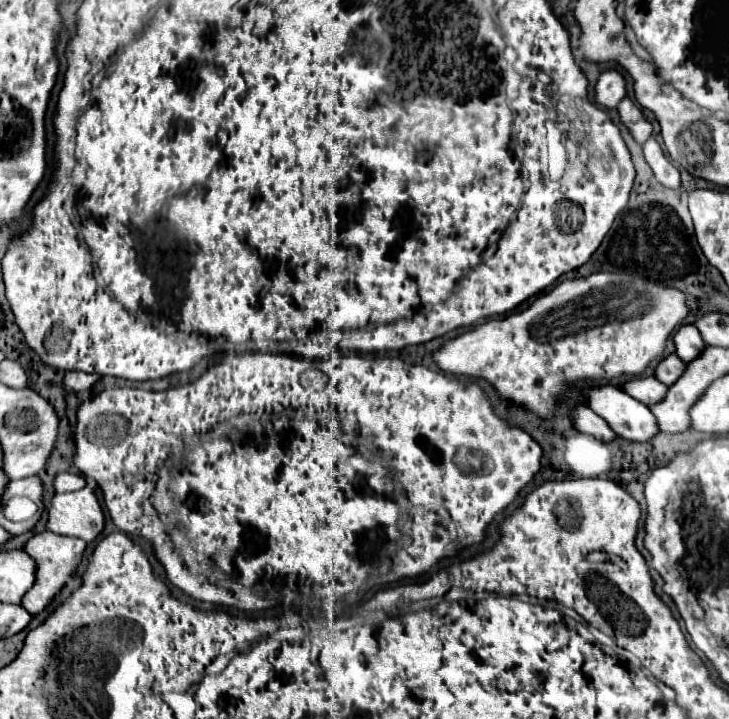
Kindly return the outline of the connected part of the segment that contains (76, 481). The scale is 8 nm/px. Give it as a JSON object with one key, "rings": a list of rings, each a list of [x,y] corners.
{"rings":[[[59,473],[55,477],[55,491],[57,493],[67,493],[67,491],[77,491],[87,485],[85,477],[73,475],[73,473]]]}

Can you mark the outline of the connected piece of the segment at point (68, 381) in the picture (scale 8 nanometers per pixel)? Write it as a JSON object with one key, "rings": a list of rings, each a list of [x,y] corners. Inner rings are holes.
{"rings":[[[69,371],[65,373],[65,387],[67,389],[73,389],[73,391],[87,391],[91,389],[101,377],[99,375],[91,375],[91,373],[75,373],[75,371]]]}

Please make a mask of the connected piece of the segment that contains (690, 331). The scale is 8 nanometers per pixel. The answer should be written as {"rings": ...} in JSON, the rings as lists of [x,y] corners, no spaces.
{"rings":[[[695,325],[681,327],[675,333],[673,341],[675,341],[675,347],[677,347],[677,357],[681,357],[685,363],[695,359],[695,355],[699,355],[699,351],[703,351],[703,347],[707,347],[703,343],[703,337],[699,335],[699,329]]]}

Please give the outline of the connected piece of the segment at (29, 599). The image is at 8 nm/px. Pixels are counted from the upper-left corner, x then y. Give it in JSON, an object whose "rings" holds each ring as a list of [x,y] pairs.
{"rings":[[[43,531],[43,533],[35,535],[33,539],[29,539],[29,543],[25,545],[25,551],[37,563],[37,581],[35,581],[33,589],[27,591],[27,595],[23,597],[21,605],[27,611],[31,611],[33,615],[41,613],[43,609],[47,609],[55,601],[55,597],[59,595],[59,591],[73,579],[73,573],[77,571],[77,567],[81,563],[81,555],[83,555],[85,547],[87,545],[81,539],[63,537],[63,535],[57,535],[57,533],[51,533],[51,531]]]}

